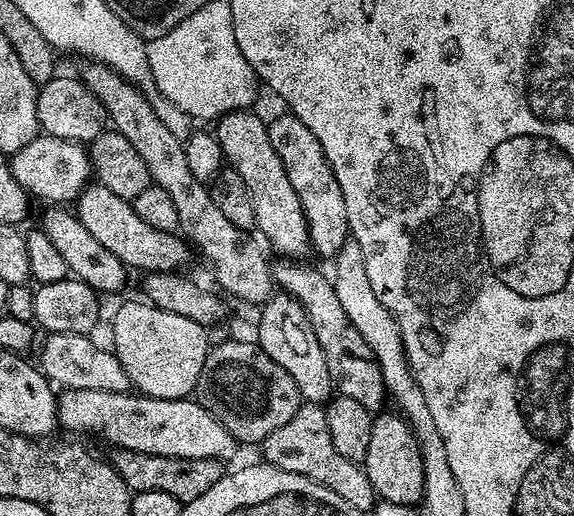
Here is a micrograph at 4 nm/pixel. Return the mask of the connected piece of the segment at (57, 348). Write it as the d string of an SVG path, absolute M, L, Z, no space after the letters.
M48 333L44 338L37 365L56 387L63 390L104 390L121 393L132 389L133 385L118 356L110 349L98 347L88 335Z

